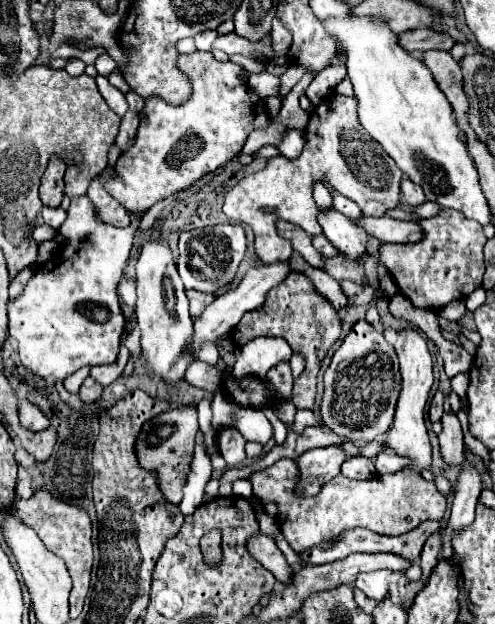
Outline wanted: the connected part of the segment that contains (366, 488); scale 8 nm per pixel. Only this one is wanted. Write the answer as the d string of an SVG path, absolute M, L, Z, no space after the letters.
M280 459L274 465L252 473L248 481L252 485L254 497L258 497L262 503L276 501L280 505L280 529L296 553L312 549L320 543L336 541L344 531L356 527L370 529L378 535L398 537L416 529L424 521L440 521L446 511L446 497L432 481L416 477L412 469L404 469L394 475L378 475L366 481L338 475L328 481L312 499L294 493L294 485L298 483L298 469L292 459Z

